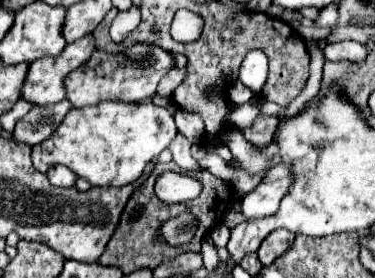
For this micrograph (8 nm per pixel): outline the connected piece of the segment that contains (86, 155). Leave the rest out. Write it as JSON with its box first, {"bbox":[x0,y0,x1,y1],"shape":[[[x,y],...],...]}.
{"bbox":[32,101,178,187],"shape":[[[106,101],[94,107],[70,109],[54,133],[38,147],[32,147],[32,163],[40,173],[48,173],[48,169],[54,165],[66,165],[92,185],[122,187],[134,183],[142,175],[144,167],[170,145],[176,133],[178,129],[174,125],[174,117],[164,107],[150,101]]]}

